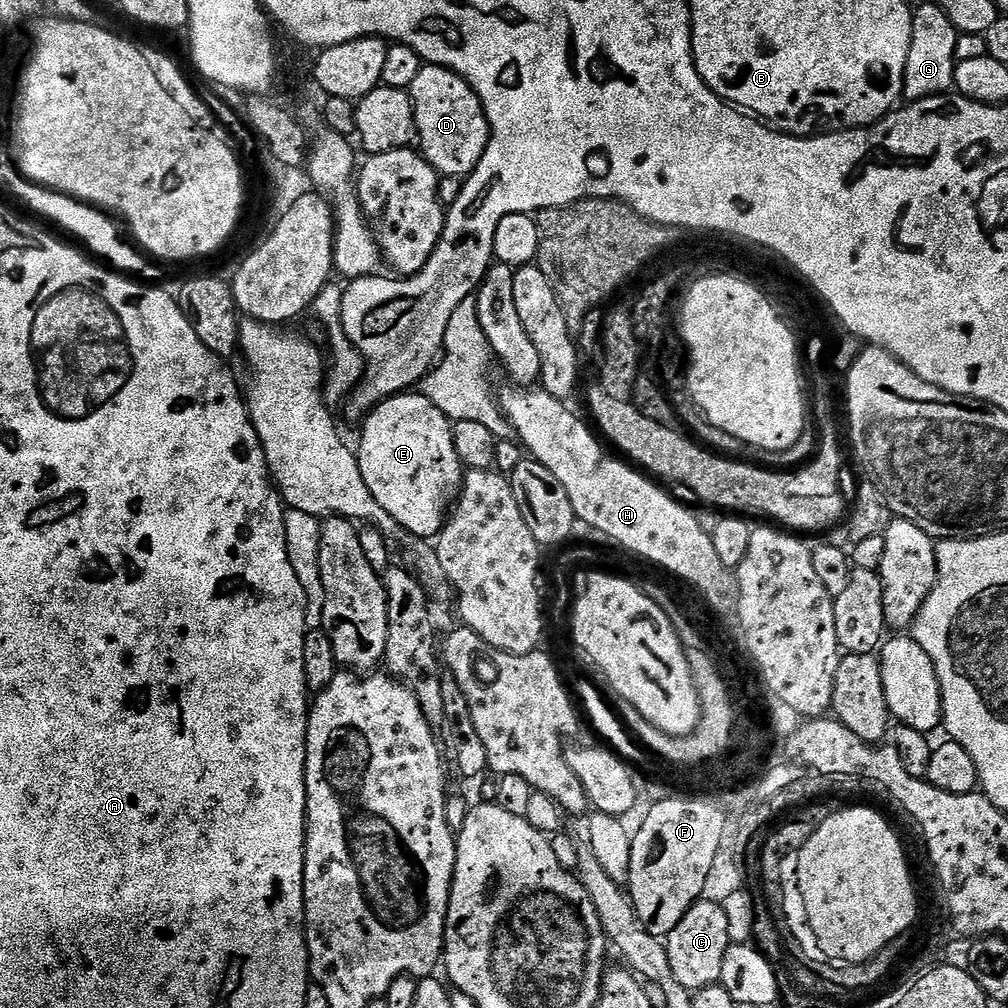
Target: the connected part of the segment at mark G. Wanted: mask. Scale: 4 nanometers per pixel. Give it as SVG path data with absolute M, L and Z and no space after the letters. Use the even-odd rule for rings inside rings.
M923 2L914 8L910 54L906 54L903 95L905 101L924 100L927 96L943 96L953 91L954 70L958 63L956 39L958 33L954 22L946 18L939 3Z

